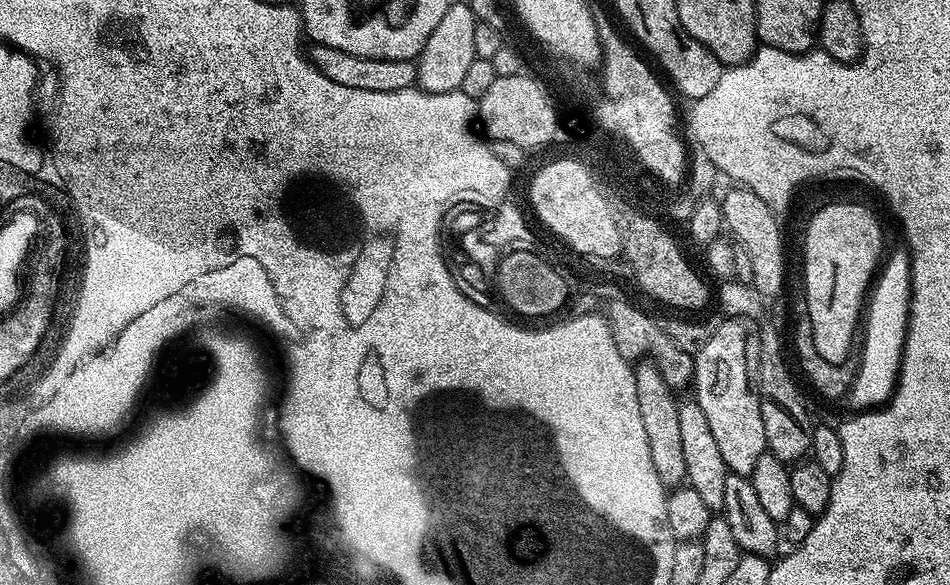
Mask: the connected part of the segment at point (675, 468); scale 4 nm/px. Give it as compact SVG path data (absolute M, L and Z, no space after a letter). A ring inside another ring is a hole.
M640 362L635 365L636 385L638 386L638 411L642 413L642 427L646 429L646 442L650 442L650 458L654 461L654 470L665 486L680 486L686 480L686 462L682 451L682 433L678 427L678 396L666 382L666 378L652 362Z

